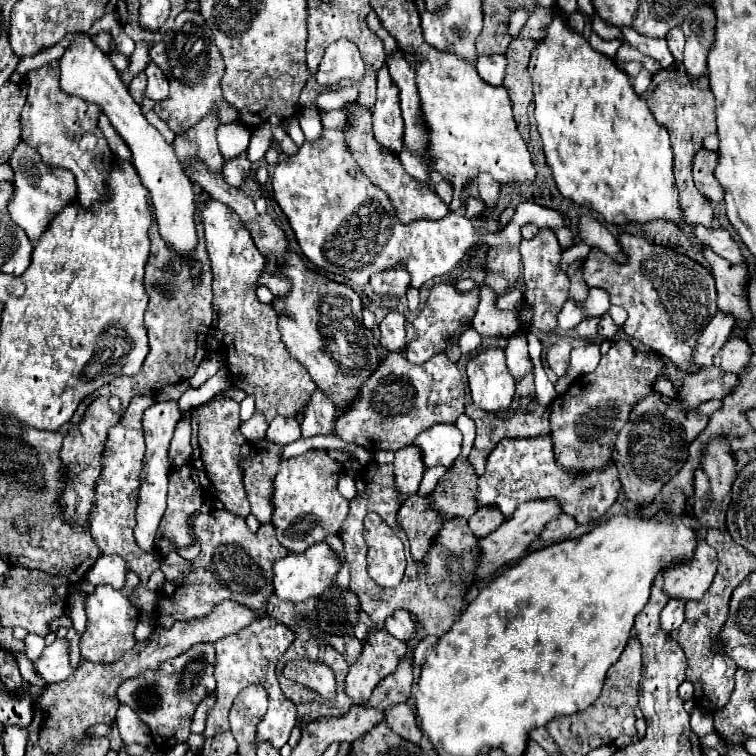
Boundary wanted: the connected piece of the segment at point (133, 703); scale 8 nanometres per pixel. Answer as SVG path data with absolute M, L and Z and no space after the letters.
M195 644L177 658L171 658L155 672L141 672L137 678L125 680L117 688L119 704L129 704L137 716L151 728L153 742L161 750L169 750L177 742L185 742L189 736L189 726L195 714L195 708L203 698L215 692L217 682L213 676L215 668L215 648L213 644Z

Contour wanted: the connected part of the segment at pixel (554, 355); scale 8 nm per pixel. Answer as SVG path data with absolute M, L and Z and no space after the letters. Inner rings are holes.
M557 340L547 348L547 364L557 376L565 374L567 362L569 362L569 352L571 352L571 344L563 342L563 340Z

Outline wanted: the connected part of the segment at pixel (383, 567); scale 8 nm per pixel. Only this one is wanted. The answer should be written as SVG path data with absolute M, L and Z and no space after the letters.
M373 512L365 516L365 524L367 524L369 536L373 538L373 550L377 550L377 564L367 566L369 576L379 586L397 586L405 570L403 542L381 520L381 516L375 516Z

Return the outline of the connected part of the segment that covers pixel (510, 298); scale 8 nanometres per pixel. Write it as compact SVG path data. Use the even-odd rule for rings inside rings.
M513 288L513 290L509 290L507 294L497 296L495 306L501 308L501 310L519 310L521 302L523 302L523 294L521 294L521 290L519 290L519 288Z

